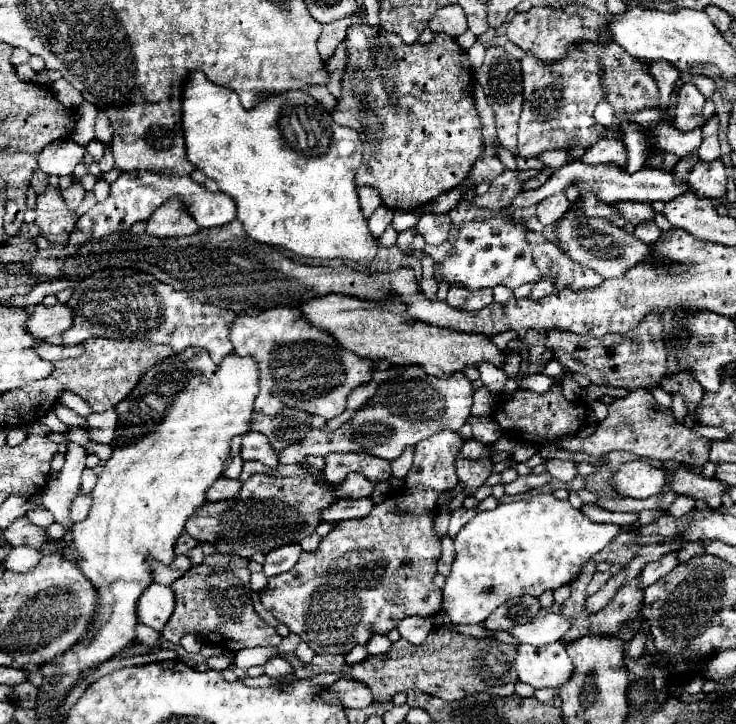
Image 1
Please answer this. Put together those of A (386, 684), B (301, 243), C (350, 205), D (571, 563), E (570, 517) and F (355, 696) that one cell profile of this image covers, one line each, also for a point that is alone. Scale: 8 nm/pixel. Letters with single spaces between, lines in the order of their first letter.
A
B C
D E
F

